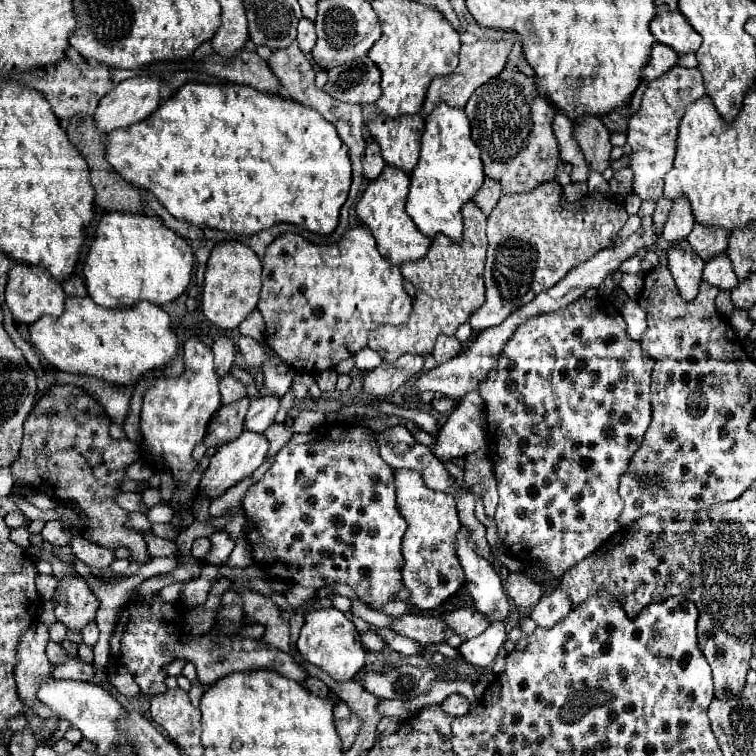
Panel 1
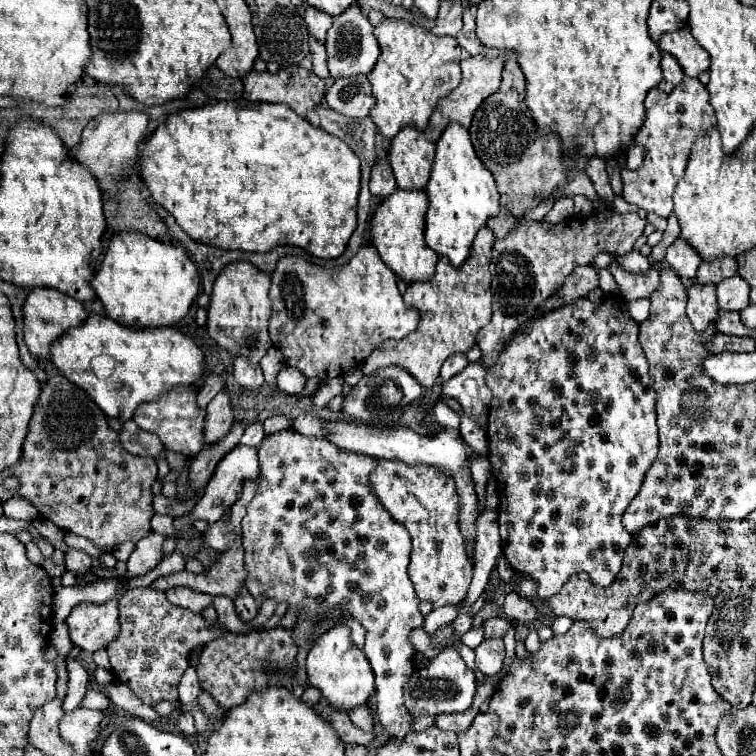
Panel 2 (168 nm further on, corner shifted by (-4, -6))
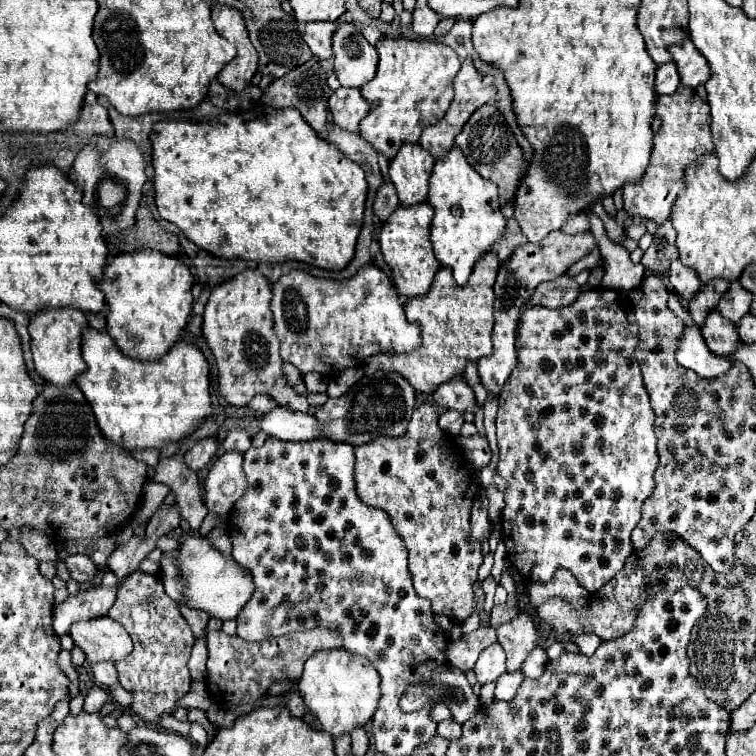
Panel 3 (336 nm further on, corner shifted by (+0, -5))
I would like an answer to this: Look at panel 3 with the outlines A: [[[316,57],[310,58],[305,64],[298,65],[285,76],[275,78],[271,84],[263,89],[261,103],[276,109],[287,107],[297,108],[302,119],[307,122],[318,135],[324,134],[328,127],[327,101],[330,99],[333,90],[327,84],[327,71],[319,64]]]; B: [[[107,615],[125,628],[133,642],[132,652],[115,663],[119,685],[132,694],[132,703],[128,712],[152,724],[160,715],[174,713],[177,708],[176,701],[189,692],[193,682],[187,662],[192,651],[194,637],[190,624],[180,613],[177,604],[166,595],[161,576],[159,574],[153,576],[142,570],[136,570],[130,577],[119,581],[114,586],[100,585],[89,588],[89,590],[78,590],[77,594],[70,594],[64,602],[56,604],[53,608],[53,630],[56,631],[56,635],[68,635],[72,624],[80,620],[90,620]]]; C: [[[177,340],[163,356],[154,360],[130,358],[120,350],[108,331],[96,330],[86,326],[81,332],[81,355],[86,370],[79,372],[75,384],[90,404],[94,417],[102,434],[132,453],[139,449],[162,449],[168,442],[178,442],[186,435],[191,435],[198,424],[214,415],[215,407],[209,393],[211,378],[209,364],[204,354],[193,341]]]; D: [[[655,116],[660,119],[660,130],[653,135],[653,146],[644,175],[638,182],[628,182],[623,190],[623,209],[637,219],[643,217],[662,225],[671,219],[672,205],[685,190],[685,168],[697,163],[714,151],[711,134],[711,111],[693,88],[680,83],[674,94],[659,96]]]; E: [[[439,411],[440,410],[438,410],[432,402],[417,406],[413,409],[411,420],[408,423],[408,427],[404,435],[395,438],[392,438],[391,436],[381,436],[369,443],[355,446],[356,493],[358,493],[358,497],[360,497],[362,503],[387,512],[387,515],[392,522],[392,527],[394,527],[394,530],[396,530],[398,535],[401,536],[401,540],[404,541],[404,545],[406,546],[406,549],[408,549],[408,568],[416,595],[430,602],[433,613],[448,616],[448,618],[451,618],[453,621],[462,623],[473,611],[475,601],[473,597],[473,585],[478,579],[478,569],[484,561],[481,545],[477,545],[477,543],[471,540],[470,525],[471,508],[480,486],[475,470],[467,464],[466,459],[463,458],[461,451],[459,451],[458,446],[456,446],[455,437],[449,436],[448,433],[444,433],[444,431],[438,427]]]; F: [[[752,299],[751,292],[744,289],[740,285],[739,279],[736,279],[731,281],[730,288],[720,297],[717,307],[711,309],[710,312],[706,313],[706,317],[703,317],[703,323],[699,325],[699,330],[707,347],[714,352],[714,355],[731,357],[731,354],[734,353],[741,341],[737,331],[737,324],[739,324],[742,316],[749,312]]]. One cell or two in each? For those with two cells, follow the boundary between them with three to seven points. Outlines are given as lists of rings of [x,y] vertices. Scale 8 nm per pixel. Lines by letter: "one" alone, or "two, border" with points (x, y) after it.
A: one
B: two, border (124, 581), (117, 590), (116, 597), (107, 614)
C: one
D: one
E: one
F: two, border (717, 307), (723, 315), (736, 325)

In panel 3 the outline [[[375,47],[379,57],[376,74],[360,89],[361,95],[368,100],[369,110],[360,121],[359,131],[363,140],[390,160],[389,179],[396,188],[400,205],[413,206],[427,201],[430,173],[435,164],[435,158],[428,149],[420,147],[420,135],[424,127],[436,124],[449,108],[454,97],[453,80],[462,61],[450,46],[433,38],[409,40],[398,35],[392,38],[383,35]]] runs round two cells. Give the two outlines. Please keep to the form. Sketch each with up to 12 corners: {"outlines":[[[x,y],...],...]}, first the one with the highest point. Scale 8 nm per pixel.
{"outlines":[[[383,35],[359,131],[387,159],[444,116],[462,61]],[[406,141],[389,160],[400,205],[427,201],[435,164]]]}

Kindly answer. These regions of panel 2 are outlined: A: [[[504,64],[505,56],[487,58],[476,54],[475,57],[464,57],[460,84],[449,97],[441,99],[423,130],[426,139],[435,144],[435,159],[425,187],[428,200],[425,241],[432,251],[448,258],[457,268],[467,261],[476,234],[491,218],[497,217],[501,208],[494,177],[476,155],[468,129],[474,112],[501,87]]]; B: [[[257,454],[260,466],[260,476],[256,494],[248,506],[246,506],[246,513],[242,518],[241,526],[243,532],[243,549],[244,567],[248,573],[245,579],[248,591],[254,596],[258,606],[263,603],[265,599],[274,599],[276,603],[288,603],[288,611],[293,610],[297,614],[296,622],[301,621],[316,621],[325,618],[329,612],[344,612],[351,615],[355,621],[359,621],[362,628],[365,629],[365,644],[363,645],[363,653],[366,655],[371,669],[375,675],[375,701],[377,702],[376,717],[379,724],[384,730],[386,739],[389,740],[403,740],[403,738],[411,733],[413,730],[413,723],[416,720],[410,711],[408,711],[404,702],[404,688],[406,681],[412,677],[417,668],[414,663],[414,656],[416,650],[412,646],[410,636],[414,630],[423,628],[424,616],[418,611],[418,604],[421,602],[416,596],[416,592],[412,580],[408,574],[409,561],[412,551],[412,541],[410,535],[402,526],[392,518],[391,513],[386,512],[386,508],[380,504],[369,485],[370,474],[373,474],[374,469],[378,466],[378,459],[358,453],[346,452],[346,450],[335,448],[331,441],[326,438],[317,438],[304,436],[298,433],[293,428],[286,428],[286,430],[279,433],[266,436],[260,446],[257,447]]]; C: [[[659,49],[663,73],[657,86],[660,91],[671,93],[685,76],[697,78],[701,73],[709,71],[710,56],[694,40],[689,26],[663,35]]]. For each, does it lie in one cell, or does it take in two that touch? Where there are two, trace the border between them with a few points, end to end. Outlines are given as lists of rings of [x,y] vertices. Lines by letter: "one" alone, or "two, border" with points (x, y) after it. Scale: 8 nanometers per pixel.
A: two, border (467, 129), (458, 122), (451, 122), (442, 130), (435, 143)
B: one
C: two, border (661, 52), (667, 52), (681, 67), (685, 75)

